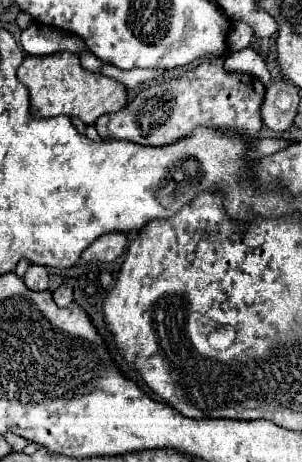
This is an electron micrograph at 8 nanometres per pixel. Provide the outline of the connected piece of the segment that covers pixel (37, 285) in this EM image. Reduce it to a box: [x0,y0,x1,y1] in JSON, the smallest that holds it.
[25,264,49,292]

